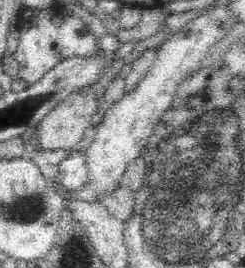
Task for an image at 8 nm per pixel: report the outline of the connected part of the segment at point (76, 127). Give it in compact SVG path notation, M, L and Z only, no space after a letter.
M89 91L74 92L52 108L33 130L33 138L45 150L78 147L91 127L91 118L102 104Z

